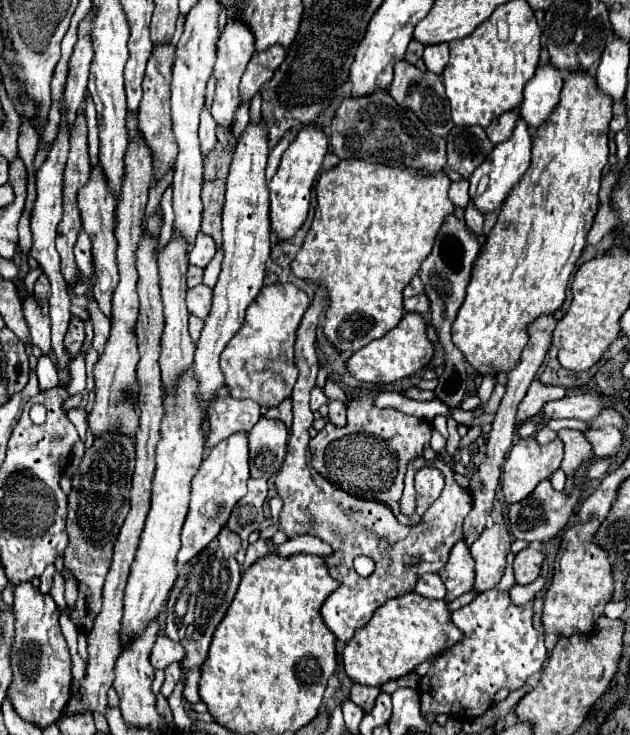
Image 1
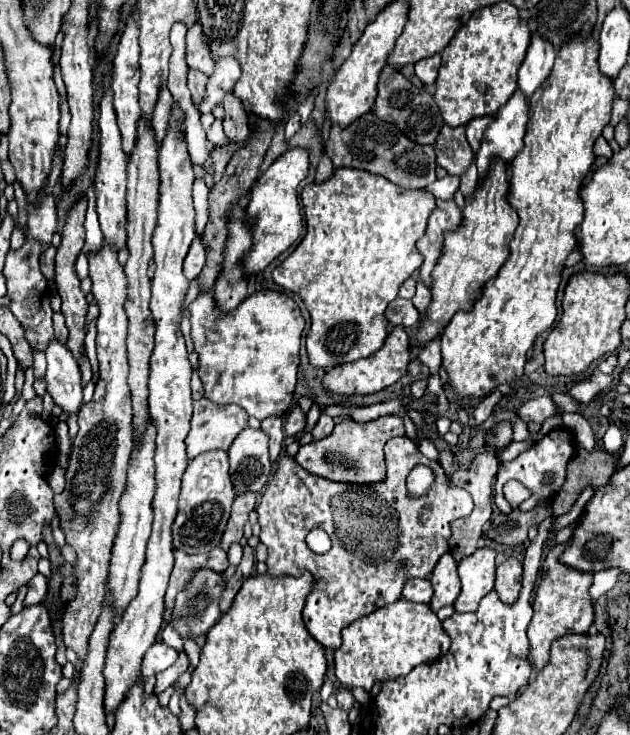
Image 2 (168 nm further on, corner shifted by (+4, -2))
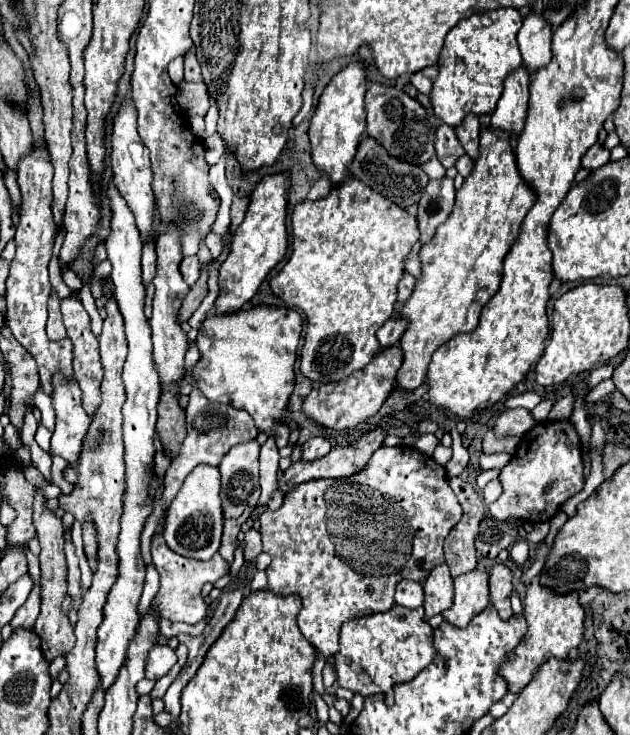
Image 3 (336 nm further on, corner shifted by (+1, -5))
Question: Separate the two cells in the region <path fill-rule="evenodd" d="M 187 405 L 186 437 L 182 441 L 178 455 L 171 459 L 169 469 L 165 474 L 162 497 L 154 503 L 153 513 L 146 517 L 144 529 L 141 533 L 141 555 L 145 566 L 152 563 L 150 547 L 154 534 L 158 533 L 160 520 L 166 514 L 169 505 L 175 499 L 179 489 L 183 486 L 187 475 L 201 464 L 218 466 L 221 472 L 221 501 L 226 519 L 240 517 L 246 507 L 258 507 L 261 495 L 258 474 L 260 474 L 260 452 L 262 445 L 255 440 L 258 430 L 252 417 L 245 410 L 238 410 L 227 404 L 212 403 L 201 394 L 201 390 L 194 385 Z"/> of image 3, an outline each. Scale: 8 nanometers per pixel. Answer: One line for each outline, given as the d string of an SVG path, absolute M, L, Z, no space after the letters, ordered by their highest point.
M194 385L187 405L186 412L186 437L182 441L178 455L171 459L169 469L165 474L165 483L162 497L154 503L153 513L146 517L144 529L141 533L141 555L145 566L152 563L150 547L154 534L158 533L160 520L166 514L169 505L175 499L179 489L183 486L187 475L201 464L218 466L225 454L229 452L234 445L246 443L256 438L258 434L257 427L252 417L245 410L238 410L227 404L212 403L201 394L201 390Z
M255 439L234 445L218 465L225 520L240 517L248 506L258 507L261 447Z

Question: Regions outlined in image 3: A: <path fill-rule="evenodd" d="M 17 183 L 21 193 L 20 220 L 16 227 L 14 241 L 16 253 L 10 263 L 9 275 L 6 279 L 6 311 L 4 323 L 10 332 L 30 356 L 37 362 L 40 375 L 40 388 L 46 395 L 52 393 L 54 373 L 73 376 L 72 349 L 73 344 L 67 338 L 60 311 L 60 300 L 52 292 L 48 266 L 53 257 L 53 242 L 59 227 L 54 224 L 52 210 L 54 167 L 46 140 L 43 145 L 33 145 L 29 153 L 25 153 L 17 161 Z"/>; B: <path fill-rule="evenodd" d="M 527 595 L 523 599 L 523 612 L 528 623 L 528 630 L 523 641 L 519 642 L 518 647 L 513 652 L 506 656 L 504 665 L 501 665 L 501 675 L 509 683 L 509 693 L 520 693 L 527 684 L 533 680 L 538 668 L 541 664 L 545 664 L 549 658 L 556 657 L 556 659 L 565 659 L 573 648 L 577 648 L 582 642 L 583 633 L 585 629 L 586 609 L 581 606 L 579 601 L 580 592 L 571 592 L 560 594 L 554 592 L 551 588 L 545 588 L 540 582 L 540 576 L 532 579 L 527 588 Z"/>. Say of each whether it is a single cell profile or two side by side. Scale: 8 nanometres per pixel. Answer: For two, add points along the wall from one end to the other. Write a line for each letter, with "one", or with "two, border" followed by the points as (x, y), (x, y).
A: two, border (52, 292), (47, 299), (45, 332), (50, 338), (56, 340), (66, 337)
B: one

